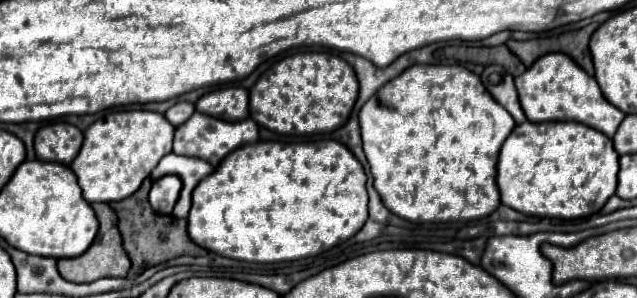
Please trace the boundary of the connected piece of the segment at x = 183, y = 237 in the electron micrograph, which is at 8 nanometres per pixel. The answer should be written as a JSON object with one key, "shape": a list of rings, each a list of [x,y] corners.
{"shape":[[[146,179],[134,195],[110,205],[110,207],[114,207],[114,211],[118,215],[120,235],[122,235],[126,253],[130,255],[130,261],[132,261],[132,267],[128,271],[128,279],[136,279],[150,265],[166,263],[166,261],[180,257],[180,255],[206,255],[208,253],[206,249],[200,249],[188,237],[186,219],[178,219],[178,217],[172,217],[172,215],[160,215],[150,207],[150,203],[148,203],[150,185],[152,185],[152,181]]]}

